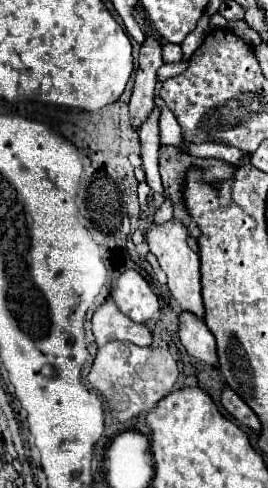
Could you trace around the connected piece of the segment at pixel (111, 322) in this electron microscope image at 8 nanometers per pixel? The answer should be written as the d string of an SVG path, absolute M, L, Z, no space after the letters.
M110 299L102 303L92 315L92 333L96 337L96 345L102 347L108 341L130 341L134 345L146 347L152 343L152 333L146 325L130 321L120 313L116 303Z

